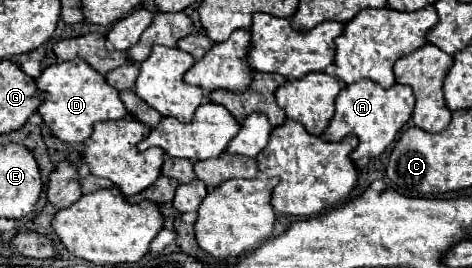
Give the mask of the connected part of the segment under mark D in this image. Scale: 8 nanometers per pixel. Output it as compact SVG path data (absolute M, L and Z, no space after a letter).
M84 59L62 61L46 67L36 79L38 89L44 93L44 101L38 107L44 123L52 133L66 143L84 143L94 129L94 123L108 119L124 119L128 111L118 97L118 91L108 85L106 77L96 73Z

